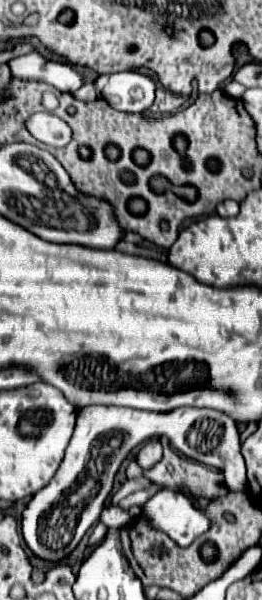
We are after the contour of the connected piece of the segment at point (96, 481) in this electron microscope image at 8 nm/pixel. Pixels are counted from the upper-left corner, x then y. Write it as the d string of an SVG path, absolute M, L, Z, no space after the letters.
M120 406L80 408L66 456L50 480L22 512L22 536L28 548L50 562L70 554L86 530L98 522L100 512L112 492L114 476L134 448L152 438L166 436L184 456L214 466L224 472L232 490L246 490L246 466L240 454L240 432L236 422L218 410L176 408L170 412L148 412Z

